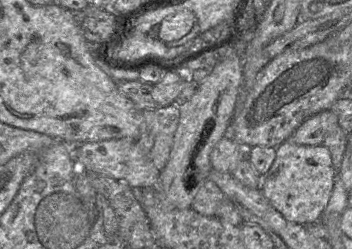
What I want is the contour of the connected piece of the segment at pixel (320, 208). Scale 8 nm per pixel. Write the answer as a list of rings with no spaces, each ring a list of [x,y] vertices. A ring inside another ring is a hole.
[[[287,139],[276,147],[275,160],[261,178],[261,190],[286,220],[305,226],[321,219],[335,181],[336,171],[326,146],[298,145]]]

